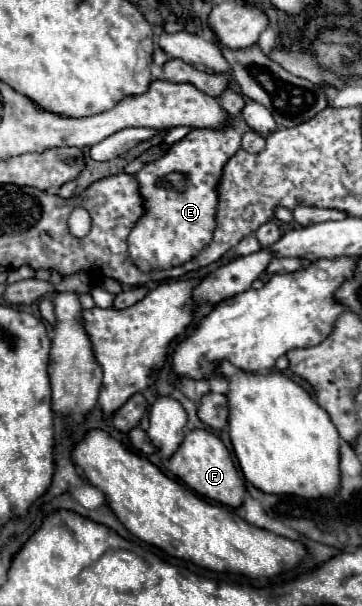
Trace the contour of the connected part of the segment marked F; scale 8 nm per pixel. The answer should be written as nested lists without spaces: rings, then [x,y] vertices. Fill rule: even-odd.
[[[193,429],[185,435],[177,453],[169,459],[167,469],[175,477],[179,477],[187,487],[191,487],[195,493],[199,493],[207,499],[213,499],[213,501],[227,505],[227,507],[233,507],[233,509],[241,507],[241,503],[243,503],[245,483],[239,477],[227,447],[223,445],[223,441],[217,435],[213,435],[205,429]]]

